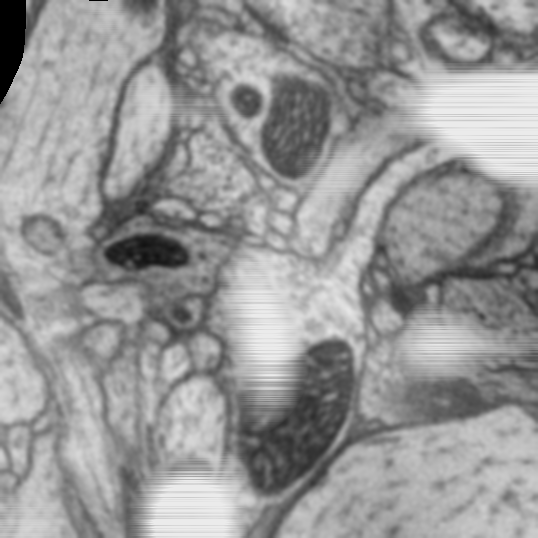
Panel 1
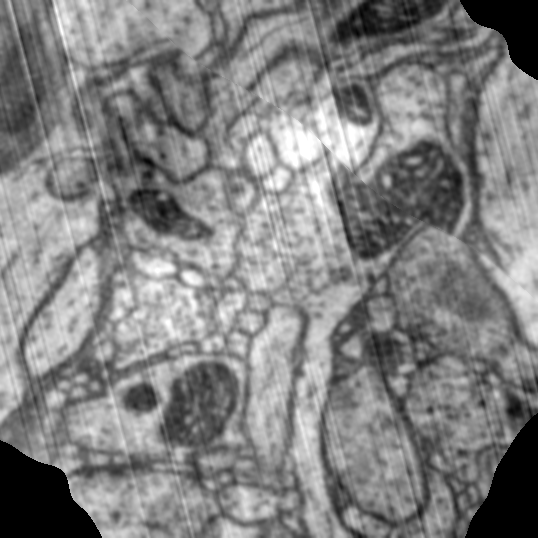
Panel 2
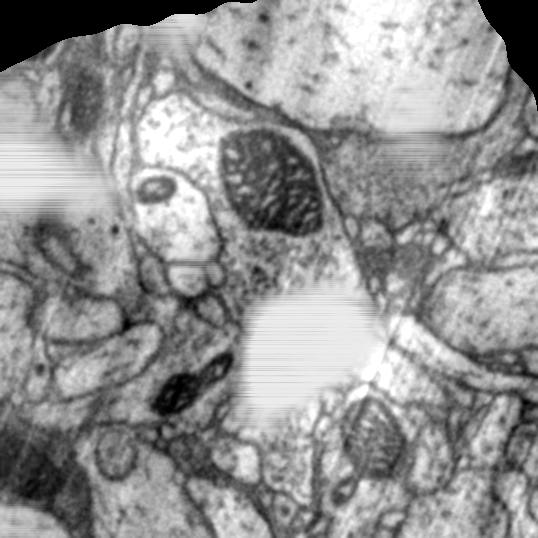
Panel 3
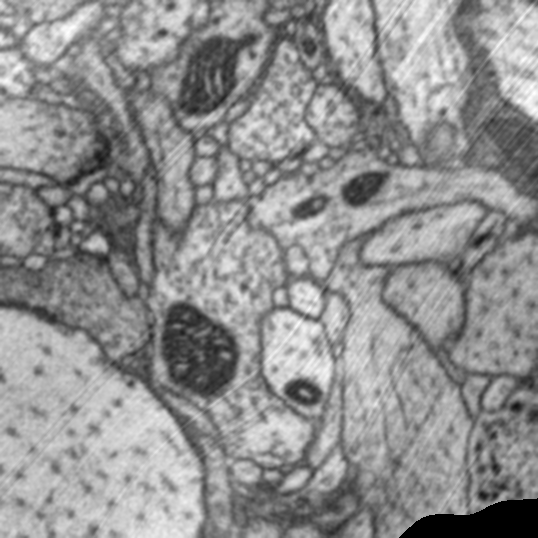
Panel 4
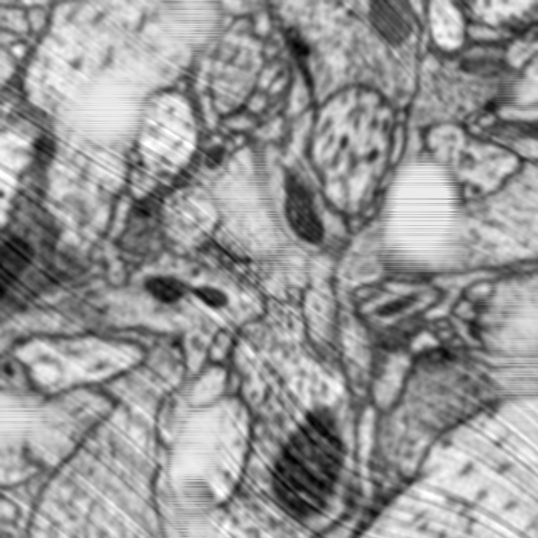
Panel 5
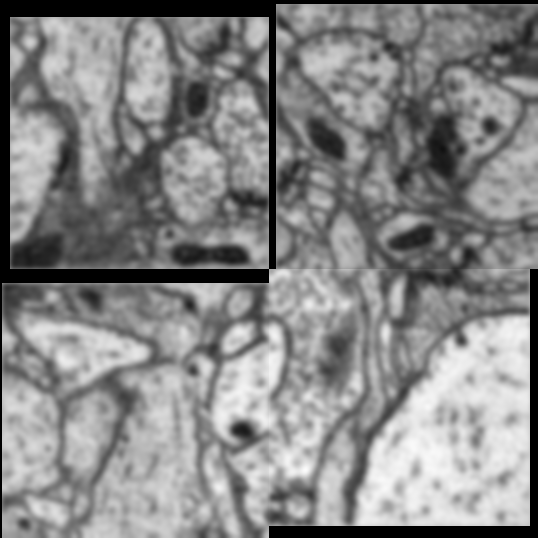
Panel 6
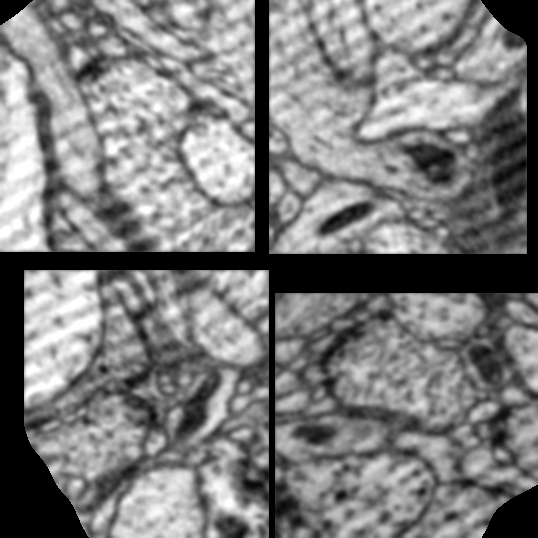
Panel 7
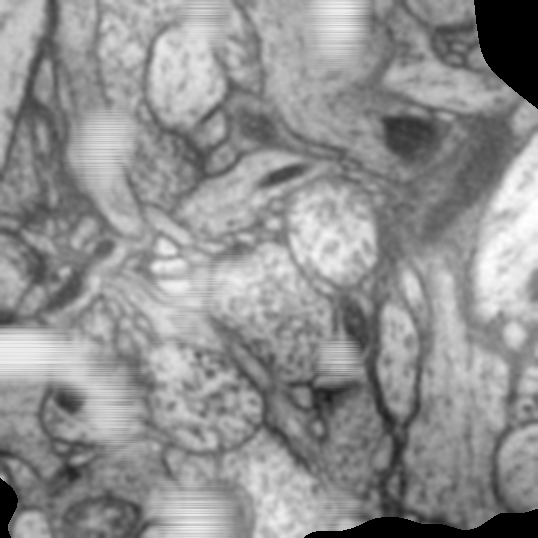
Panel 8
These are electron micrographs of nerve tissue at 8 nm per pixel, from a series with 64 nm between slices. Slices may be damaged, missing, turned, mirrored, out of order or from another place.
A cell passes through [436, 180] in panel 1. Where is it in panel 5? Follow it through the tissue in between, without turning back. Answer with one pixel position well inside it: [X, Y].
[533, 218]

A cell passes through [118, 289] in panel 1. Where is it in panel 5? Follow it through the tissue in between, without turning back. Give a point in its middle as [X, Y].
[57, 365]

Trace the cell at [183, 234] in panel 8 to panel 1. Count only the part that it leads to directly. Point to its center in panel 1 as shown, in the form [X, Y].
[256, 216]

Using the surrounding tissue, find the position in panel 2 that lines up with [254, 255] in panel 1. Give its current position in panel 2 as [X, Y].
[246, 274]

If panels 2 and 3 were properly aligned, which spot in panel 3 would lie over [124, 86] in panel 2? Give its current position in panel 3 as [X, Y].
[57, 365]

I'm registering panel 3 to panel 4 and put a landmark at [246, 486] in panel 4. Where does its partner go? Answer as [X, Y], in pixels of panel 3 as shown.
[159, 64]

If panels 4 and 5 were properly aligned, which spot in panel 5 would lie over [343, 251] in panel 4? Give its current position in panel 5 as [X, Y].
[175, 346]

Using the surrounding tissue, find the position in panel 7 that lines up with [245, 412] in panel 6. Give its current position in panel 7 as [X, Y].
[215, 137]

